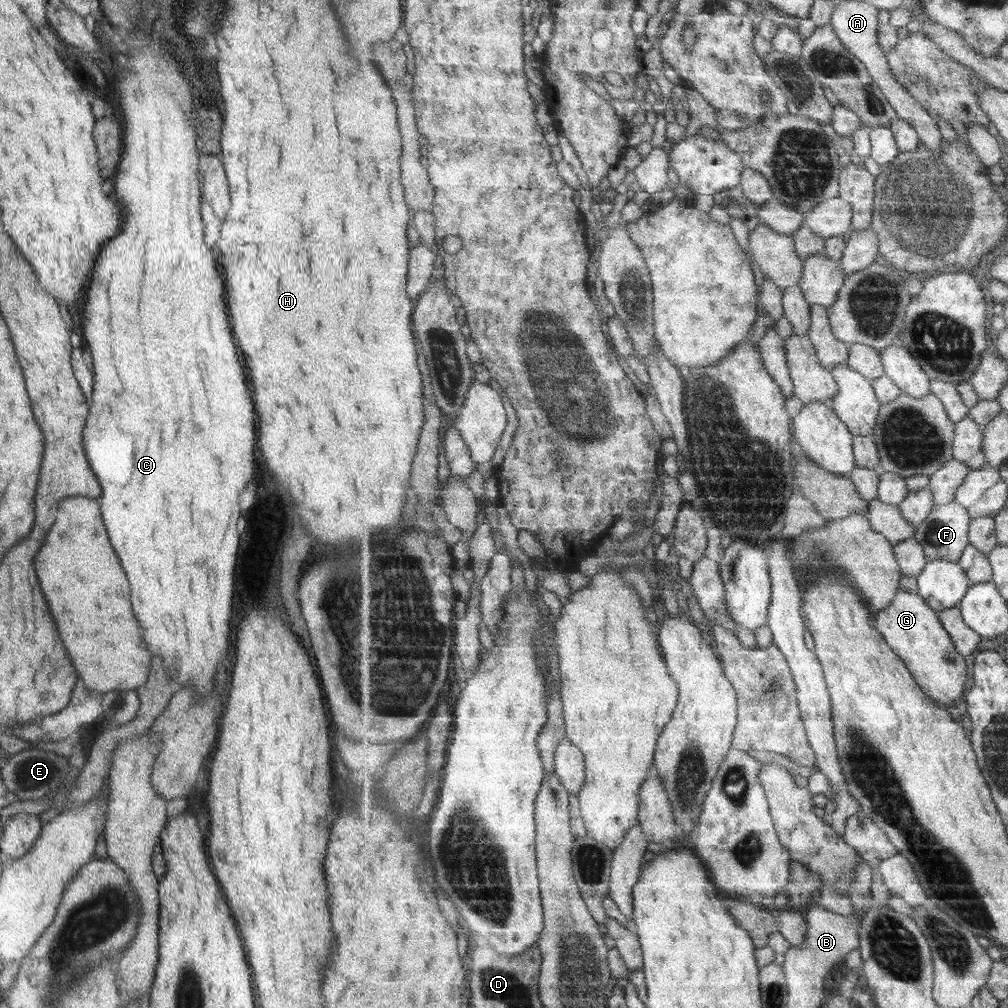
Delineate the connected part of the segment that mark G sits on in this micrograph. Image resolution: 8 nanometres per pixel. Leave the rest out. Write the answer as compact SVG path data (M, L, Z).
M900 590L894 598L892 605L877 612L876 628L886 638L889 646L906 663L907 668L912 672L919 686L940 707L960 706L957 698L965 696L965 684L969 680L967 674L967 662L954 645L938 611L931 608L930 603L924 599L919 592L914 594Z

